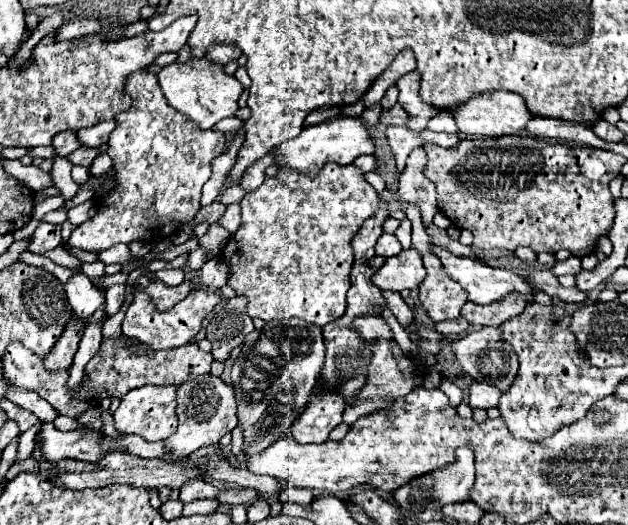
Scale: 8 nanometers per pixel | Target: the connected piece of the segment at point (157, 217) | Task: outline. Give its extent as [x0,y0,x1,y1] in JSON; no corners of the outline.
[68,71,226,255]

